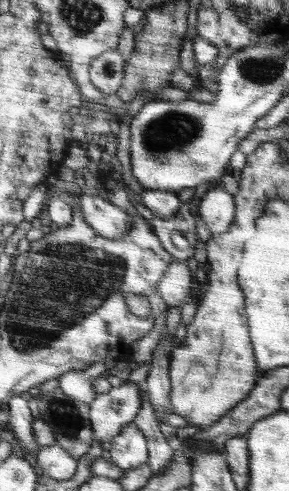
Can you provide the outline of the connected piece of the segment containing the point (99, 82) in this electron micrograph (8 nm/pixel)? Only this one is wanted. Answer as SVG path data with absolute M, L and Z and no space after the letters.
M117 49L105 51L93 59L89 69L90 81L103 94L115 94L120 89L124 63Z

